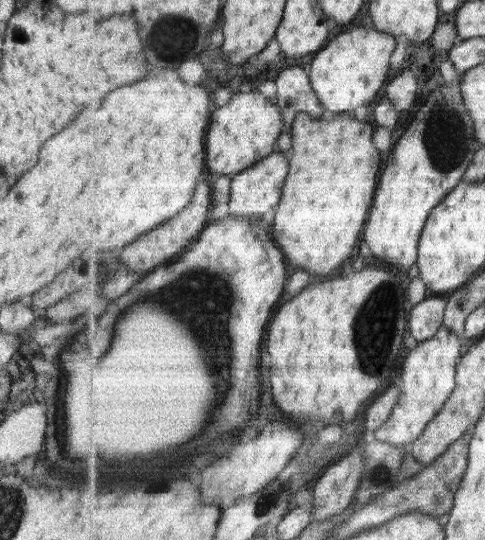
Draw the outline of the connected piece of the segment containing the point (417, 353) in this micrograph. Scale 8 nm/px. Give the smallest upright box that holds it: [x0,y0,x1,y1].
[369,325,465,446]

